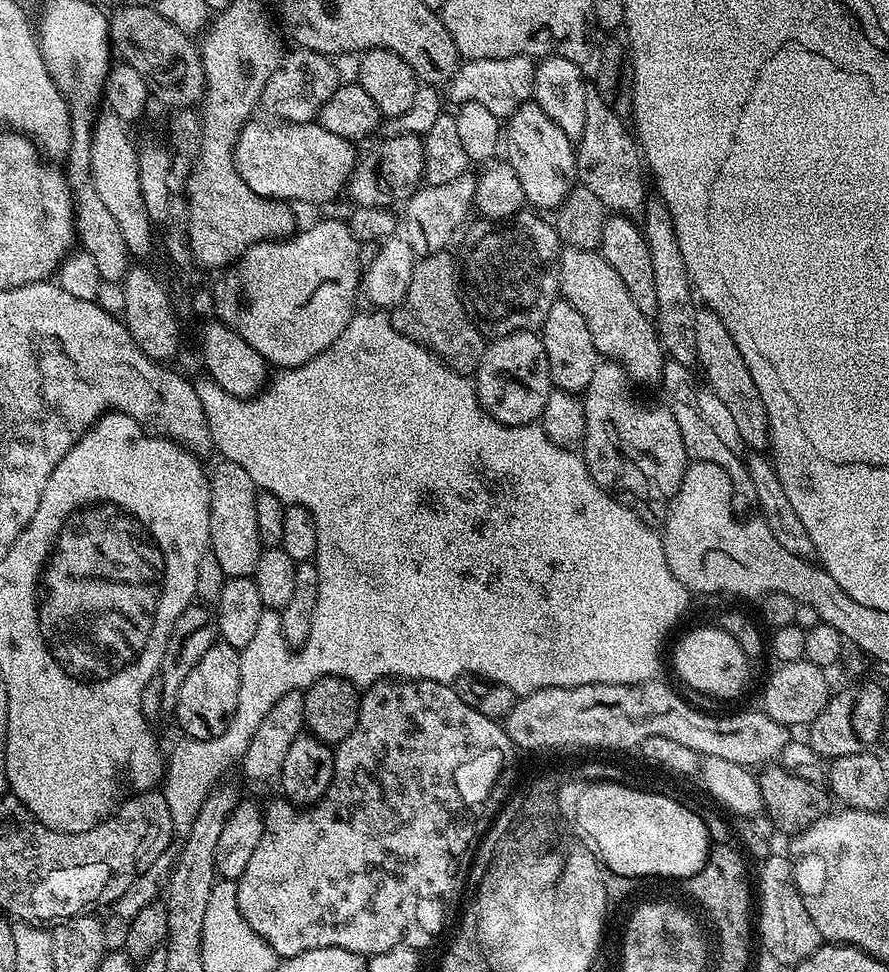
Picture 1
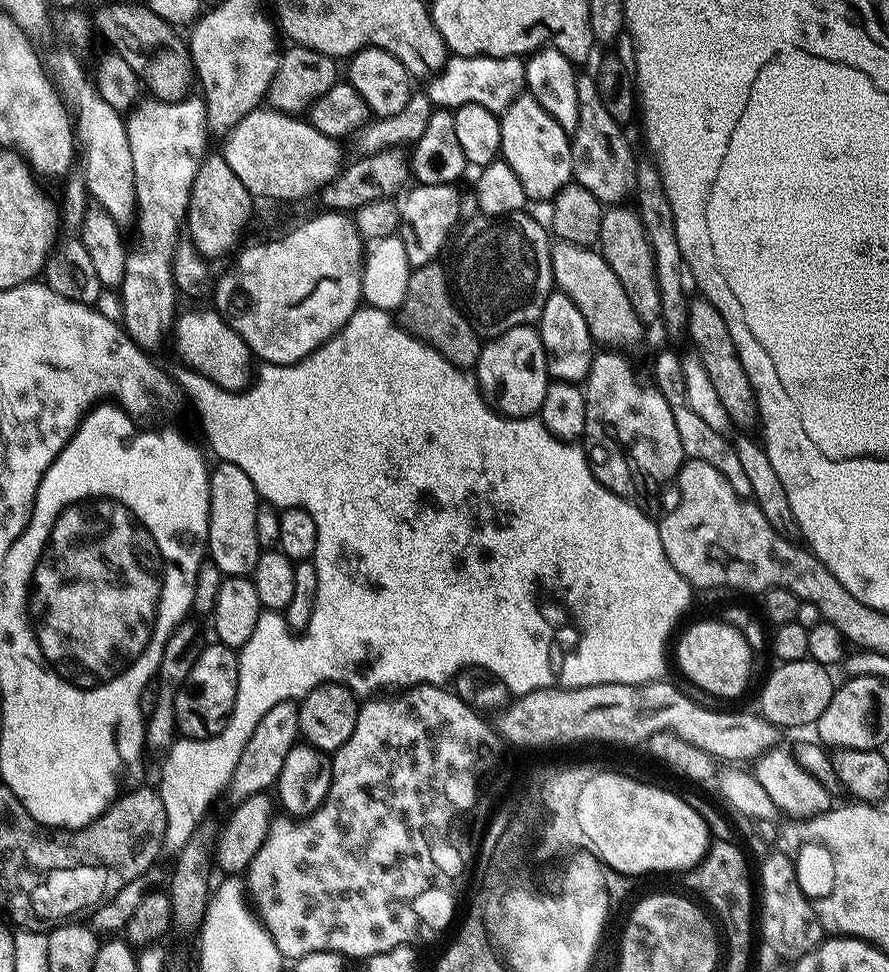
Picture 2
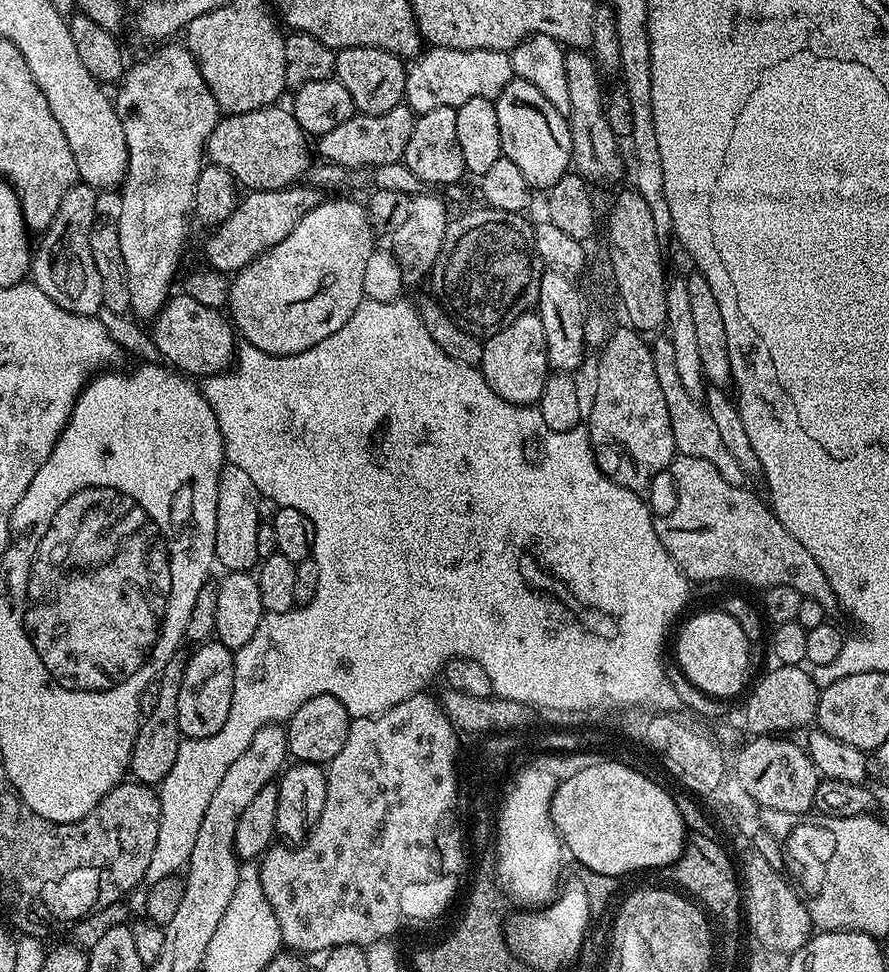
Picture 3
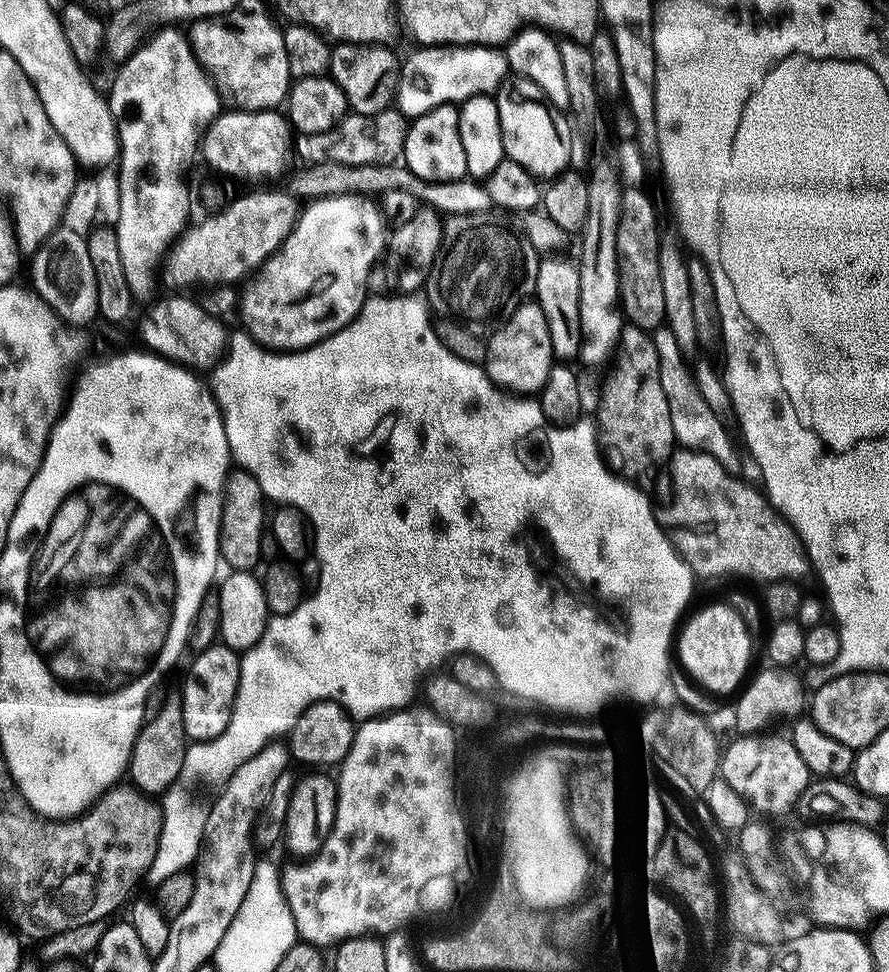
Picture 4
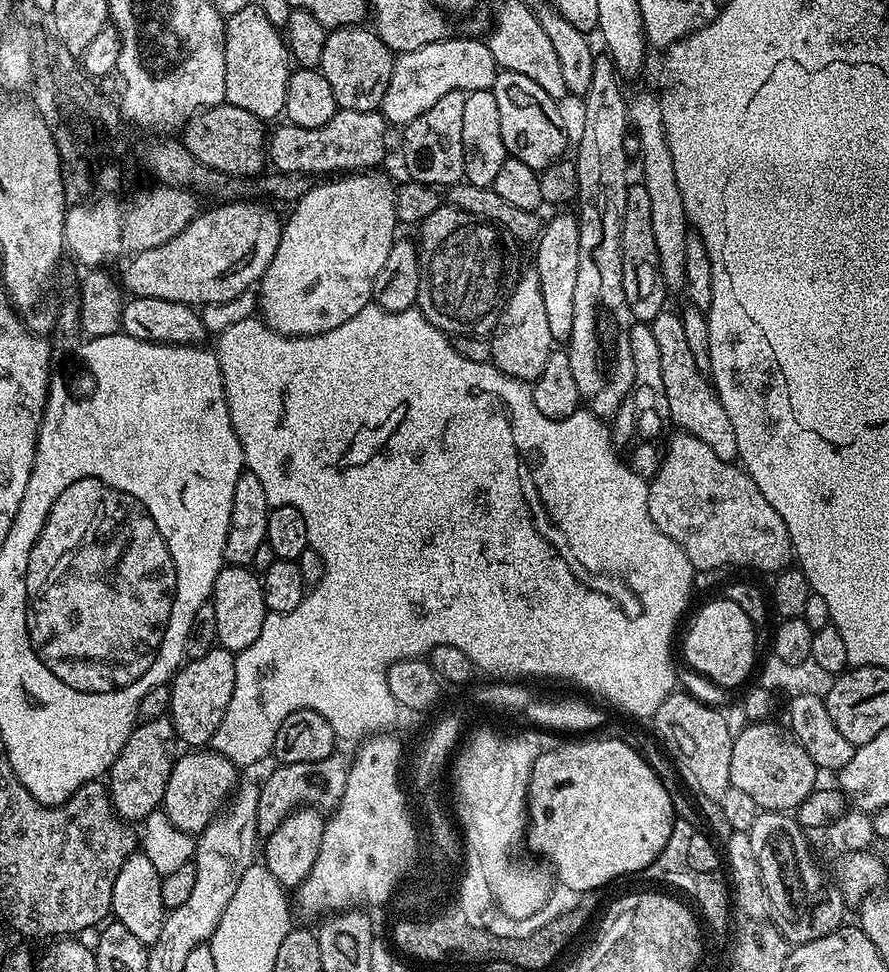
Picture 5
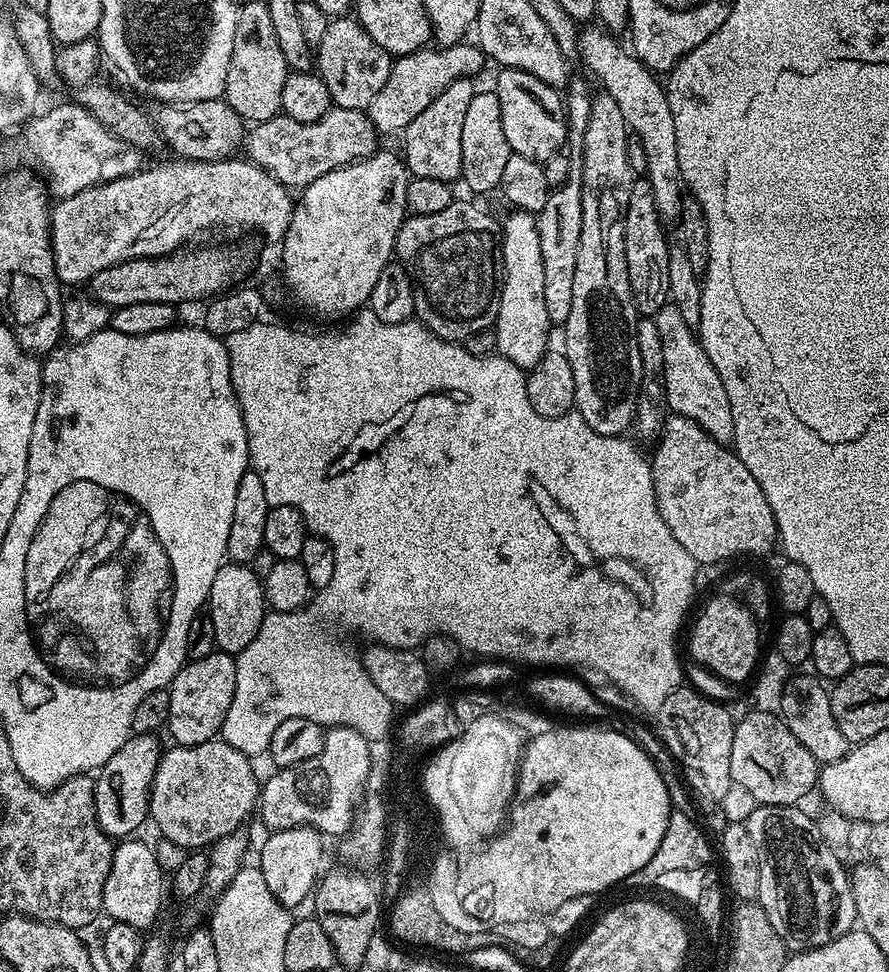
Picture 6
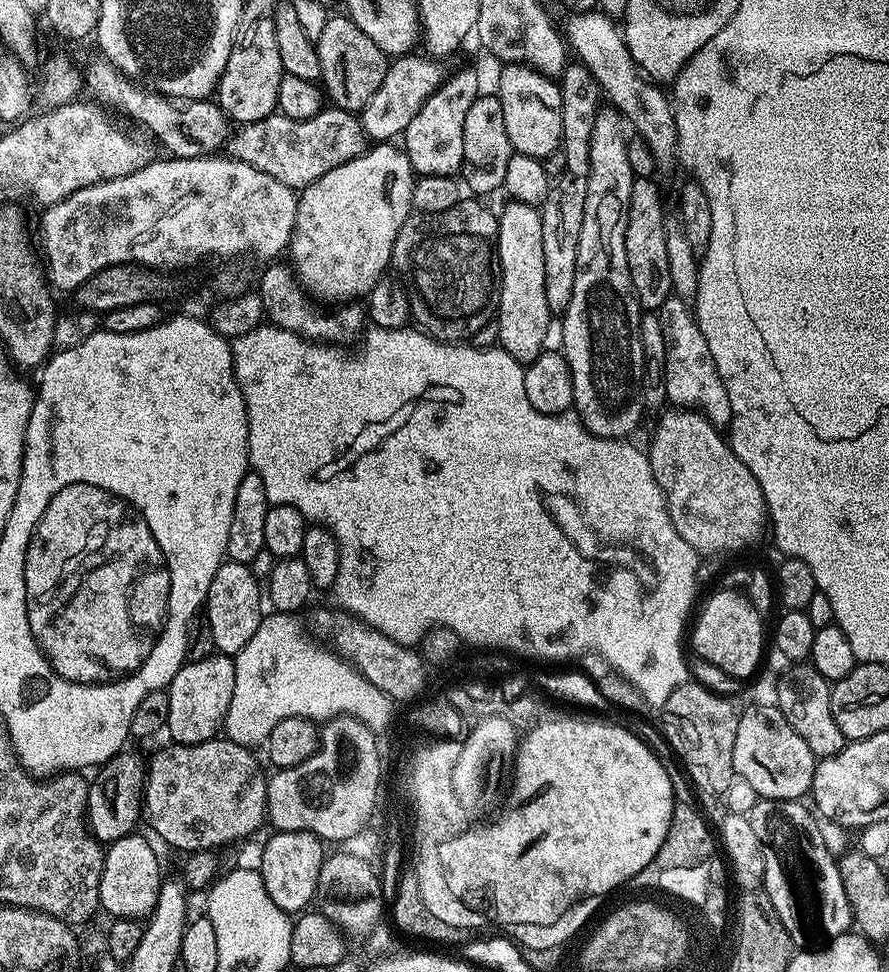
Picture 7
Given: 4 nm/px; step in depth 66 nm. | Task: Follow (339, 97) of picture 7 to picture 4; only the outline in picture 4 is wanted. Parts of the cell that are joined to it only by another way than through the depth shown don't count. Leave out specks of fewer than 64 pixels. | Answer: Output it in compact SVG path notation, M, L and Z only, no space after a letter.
M337 43L332 48L328 72L332 81L346 96L346 102L352 112L378 114L382 110L393 107L402 60L399 55L396 57L392 50L391 47L383 44Z

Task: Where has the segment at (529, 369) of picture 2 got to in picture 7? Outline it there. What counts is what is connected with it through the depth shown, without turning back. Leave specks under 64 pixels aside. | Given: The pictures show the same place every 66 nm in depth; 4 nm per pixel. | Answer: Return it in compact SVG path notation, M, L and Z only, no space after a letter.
M508 202L505 205L498 212L498 311L494 318L500 327L499 347L516 360L531 362L545 351L544 339L548 336L550 319L542 262L542 218L537 209L525 204Z

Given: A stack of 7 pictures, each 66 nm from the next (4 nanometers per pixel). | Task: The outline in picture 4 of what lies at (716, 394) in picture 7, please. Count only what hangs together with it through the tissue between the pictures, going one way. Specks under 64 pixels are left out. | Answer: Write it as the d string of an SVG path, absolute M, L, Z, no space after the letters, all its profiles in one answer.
M661 326L652 332L652 341L654 350L658 350L658 378L666 394L666 406L670 406L670 426L674 426L677 445L710 454L710 458L714 458L714 462L722 462L728 472L739 473L740 456L736 453L736 444L724 425L725 421L706 404L706 398L702 398L702 390L698 390L696 385L693 365L679 348L673 331L667 326Z

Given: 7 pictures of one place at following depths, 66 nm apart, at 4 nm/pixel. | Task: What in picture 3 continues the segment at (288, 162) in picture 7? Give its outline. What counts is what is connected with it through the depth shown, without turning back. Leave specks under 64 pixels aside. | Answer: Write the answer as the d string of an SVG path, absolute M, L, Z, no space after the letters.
M407 103L394 106L394 110L386 110L386 114L351 116L342 126L330 130L330 134L319 137L320 152L325 161L337 164L349 170L367 168L373 170L386 166L387 163L398 163L404 159L406 142L410 142L410 134L414 130L417 113Z

